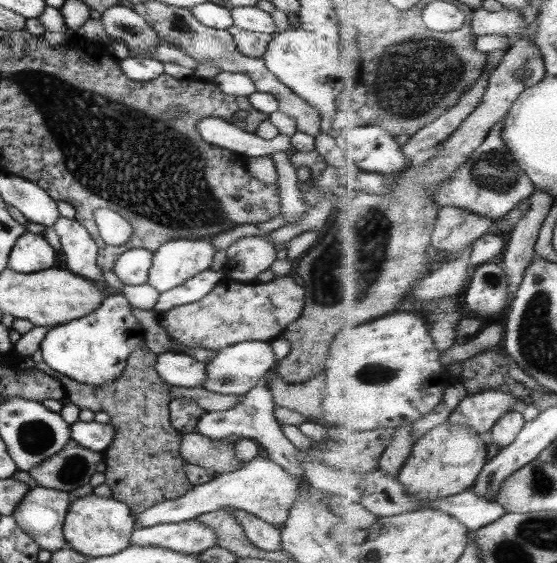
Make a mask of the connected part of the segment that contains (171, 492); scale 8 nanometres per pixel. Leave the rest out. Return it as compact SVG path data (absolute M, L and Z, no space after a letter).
M142 344L136 348L127 357L127 364L123 374L106 385L83 385L68 379L65 375L60 375L56 371L50 373L55 381L60 383L64 391L64 395L68 402L72 402L80 409L89 409L96 413L98 410L104 410L109 415L109 422L115 429L115 434L110 445L102 451L103 463L105 470L105 485L111 491L111 498L125 503L133 515L138 515L148 507L152 507L156 503L160 503L169 499L176 499L191 488L191 484L186 480L186 475L182 470L182 459L179 454L181 444L181 433L177 432L169 422L169 401L168 387L170 387L163 379L160 379L158 372L155 370L157 355L150 352L146 348L146 344Z

